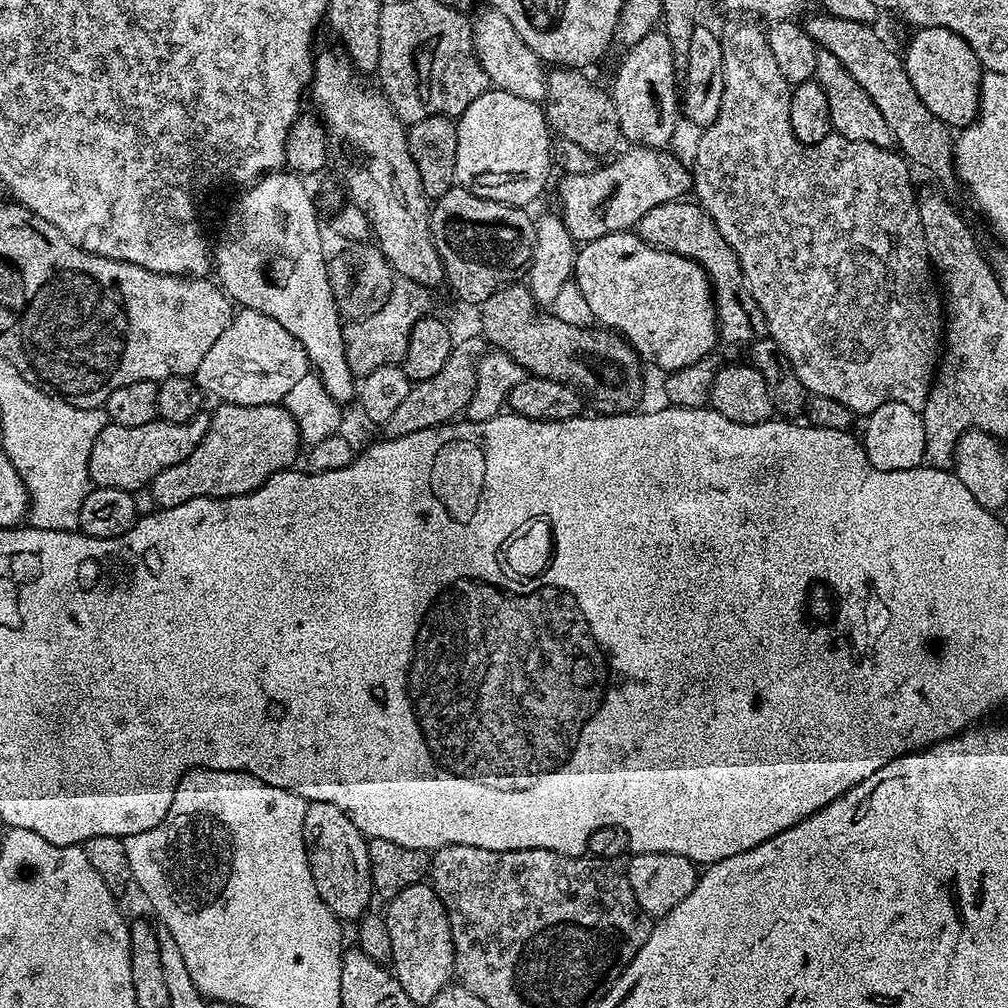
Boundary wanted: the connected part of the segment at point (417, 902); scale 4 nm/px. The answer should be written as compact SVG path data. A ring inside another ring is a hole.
M431 883L406 886L393 900L387 901L384 921L390 930L391 971L396 981L418 1006L427 1006L453 979L456 955L446 910Z

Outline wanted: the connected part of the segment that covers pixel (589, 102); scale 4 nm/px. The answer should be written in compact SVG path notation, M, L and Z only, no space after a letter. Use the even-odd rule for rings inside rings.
M553 67L548 72L548 89L543 99L544 116L548 120L549 129L557 137L582 146L582 150L590 150L590 154L597 158L604 158L615 153L616 143L622 140L618 110L614 110L611 95L605 89L603 92L588 74L578 68Z

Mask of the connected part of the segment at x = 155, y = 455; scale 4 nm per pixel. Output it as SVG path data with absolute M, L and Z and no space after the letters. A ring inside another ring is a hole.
M201 410L186 422L172 422L157 418L146 422L146 426L134 426L133 428L130 426L118 426L109 422L98 434L98 438L88 455L89 481L97 488L114 486L118 490L126 490L131 493L140 488L148 488L152 483L152 479L162 469L174 466L178 462L190 458L190 454L194 454L194 446L198 446L198 442L202 442L202 438L208 429L209 419L209 413Z

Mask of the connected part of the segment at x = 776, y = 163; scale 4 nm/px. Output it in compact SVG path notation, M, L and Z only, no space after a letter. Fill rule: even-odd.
M744 18L737 20L740 20L737 24L728 24L718 32L722 46L722 106L718 106L718 118L701 131L704 133L696 144L696 157L690 160L695 203L710 214L714 226L718 226L718 234L722 234L722 238L730 242L734 254L738 254L746 286L766 318L768 336L782 346L782 354L790 358L794 374L798 374L802 386L812 396L834 398L853 414L869 414L888 402L902 402L914 409L923 409L942 351L946 316L942 311L942 292L934 279L932 263L928 261L926 238L922 238L922 222L916 205L918 192L912 189L912 176L908 173L910 165L899 151L874 146L870 142L854 142L845 136L833 134L817 144L798 142L794 126L790 126L793 85L788 84L786 78L782 78L782 70L778 70L778 61L770 51L768 33L759 23Z

